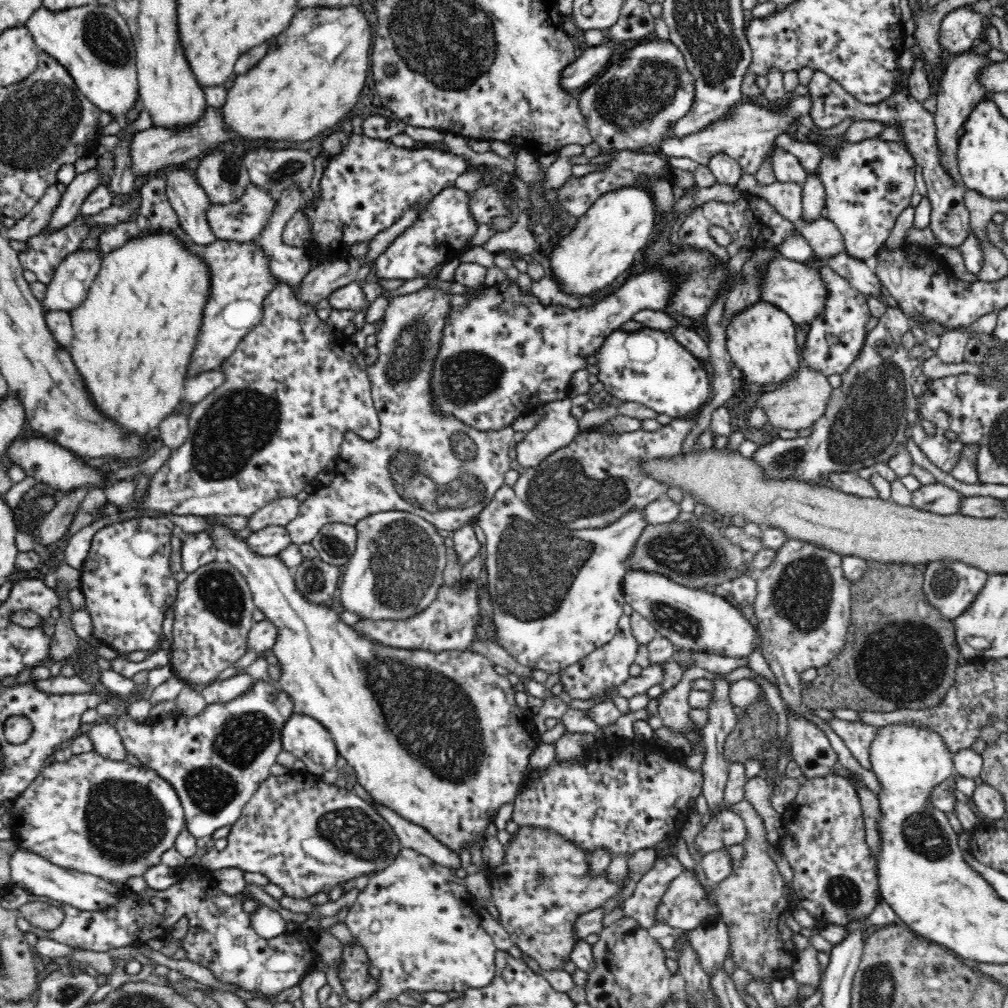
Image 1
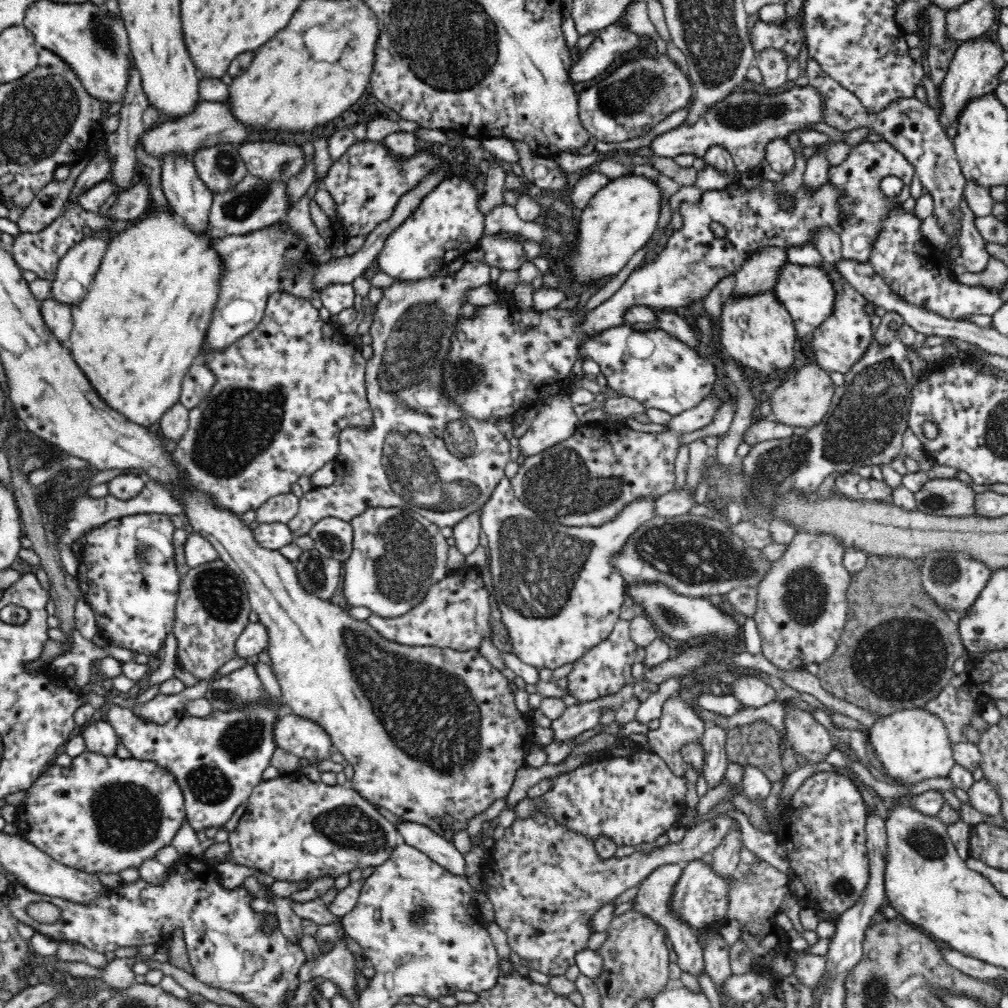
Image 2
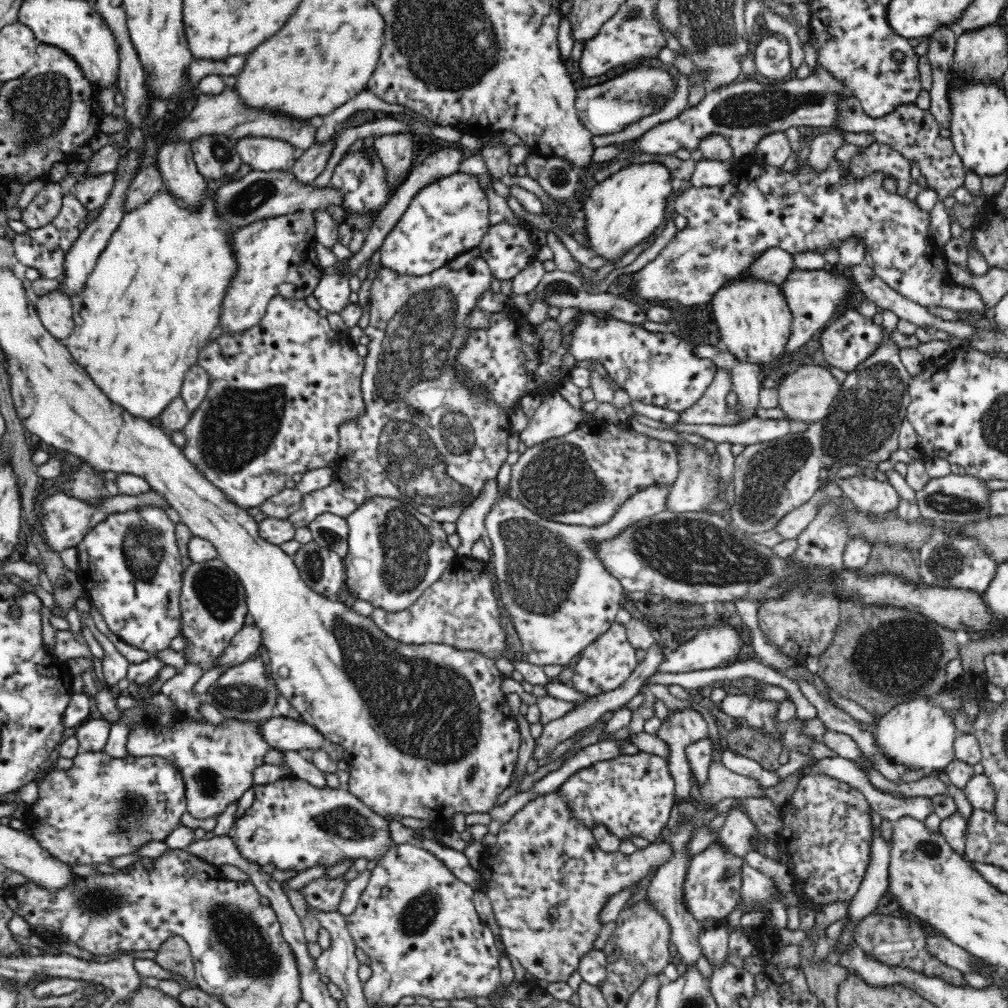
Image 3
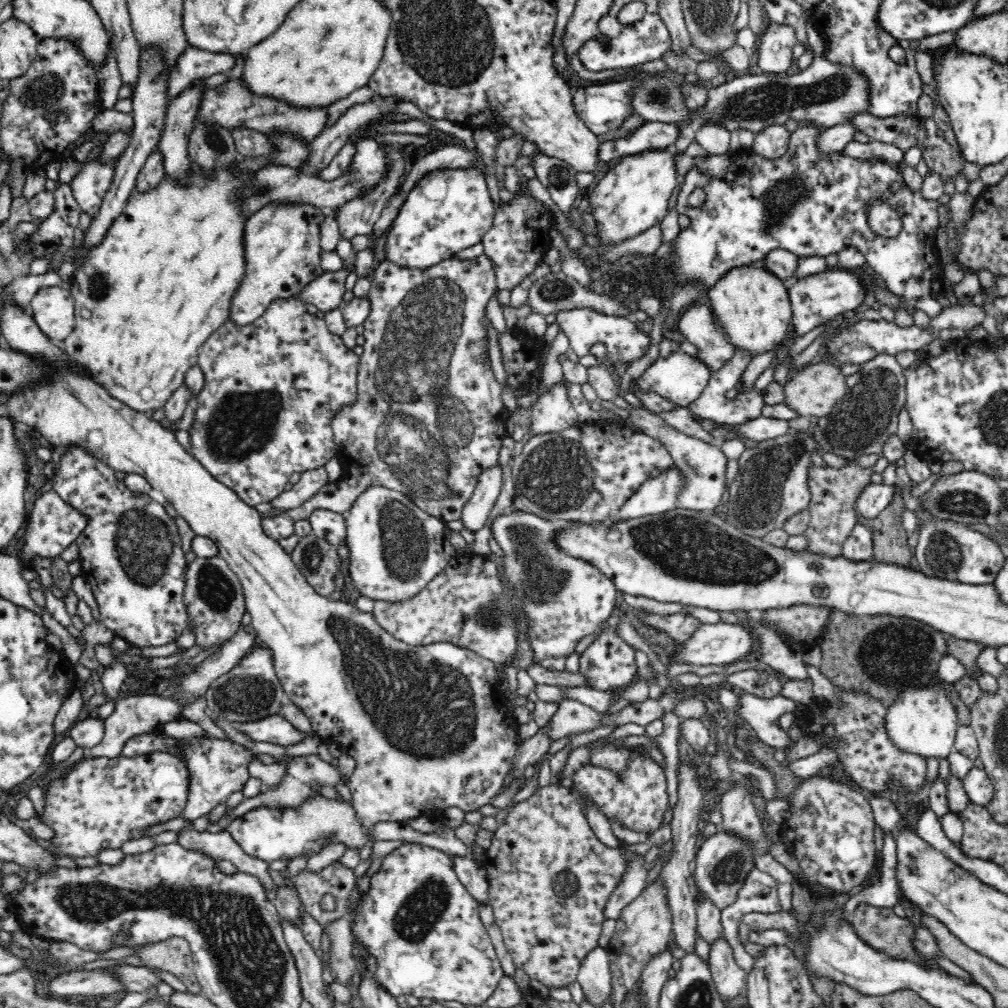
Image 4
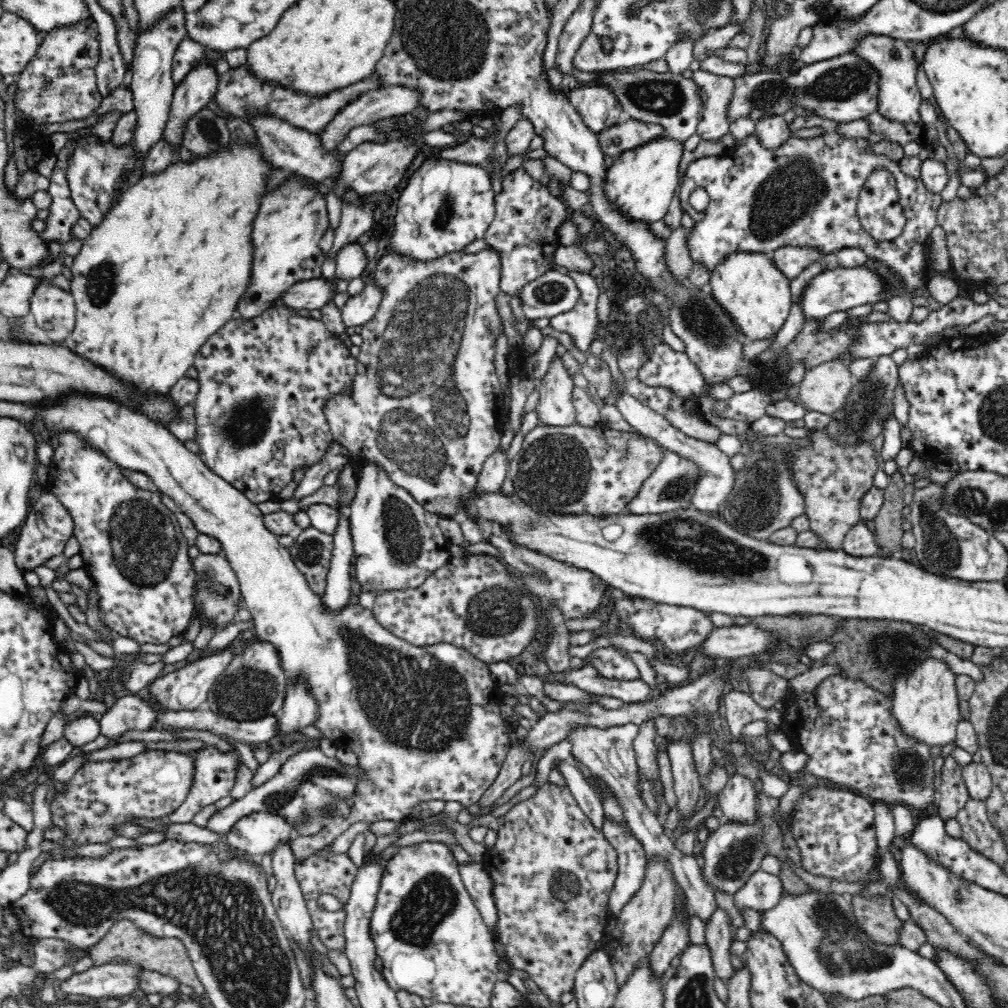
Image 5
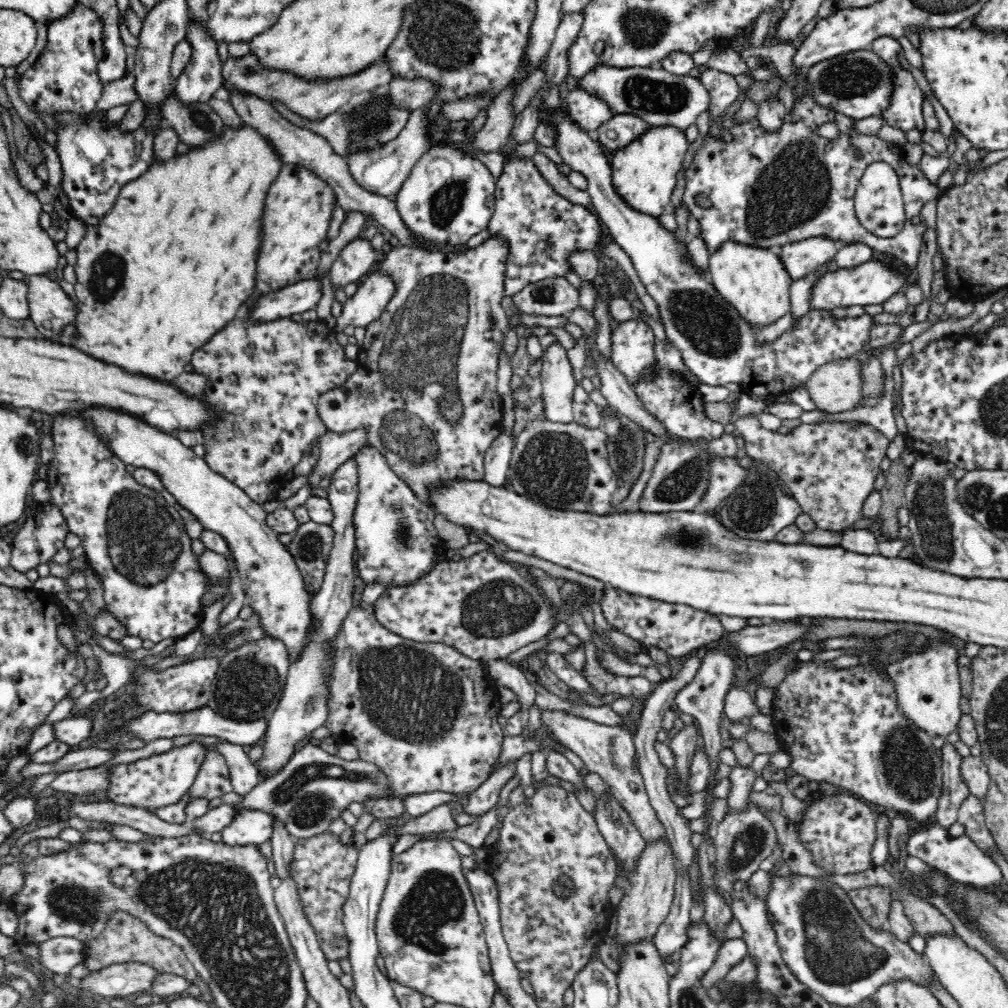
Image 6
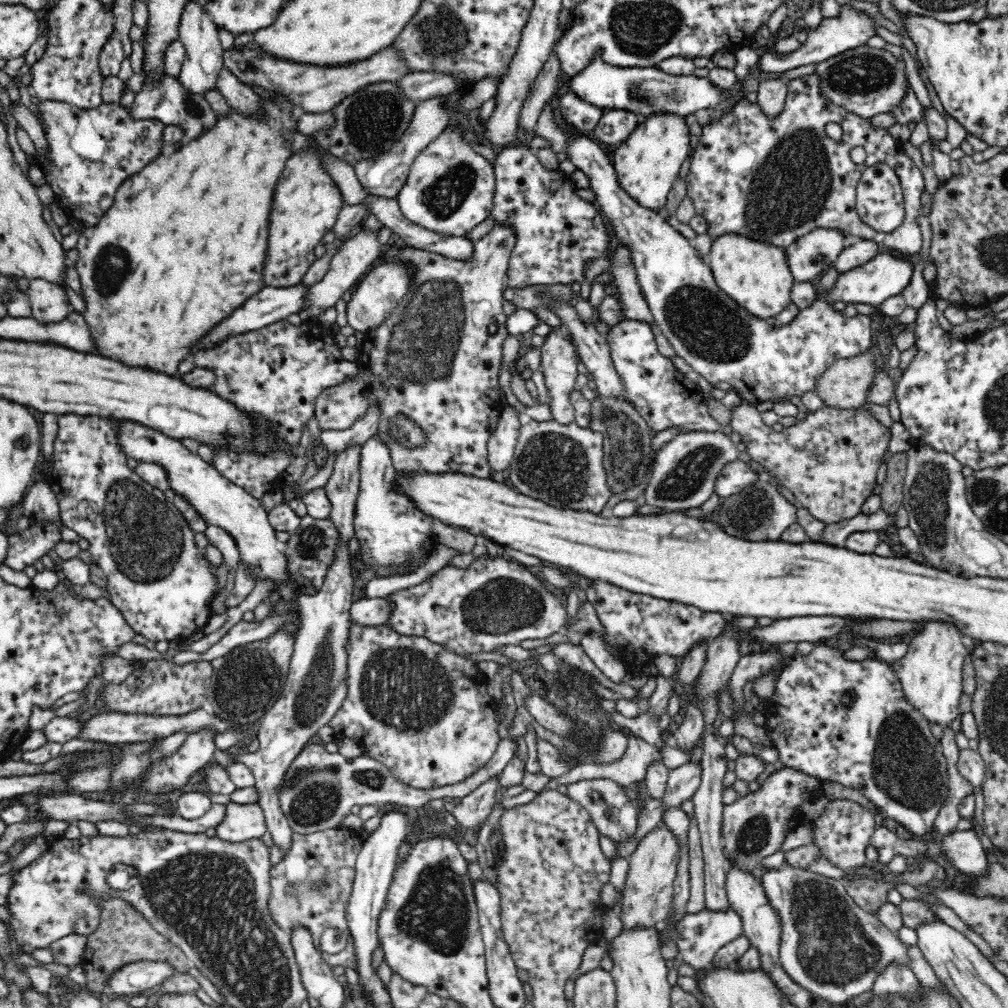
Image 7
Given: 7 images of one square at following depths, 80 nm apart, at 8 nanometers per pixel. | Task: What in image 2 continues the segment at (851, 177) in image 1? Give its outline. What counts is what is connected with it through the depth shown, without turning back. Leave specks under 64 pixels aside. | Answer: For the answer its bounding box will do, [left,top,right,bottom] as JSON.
[827,141,916,262]

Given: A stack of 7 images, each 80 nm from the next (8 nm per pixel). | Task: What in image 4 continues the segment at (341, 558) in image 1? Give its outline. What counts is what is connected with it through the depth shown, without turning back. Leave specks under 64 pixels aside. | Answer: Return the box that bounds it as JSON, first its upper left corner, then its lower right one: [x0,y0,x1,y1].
[309,510,347,550]

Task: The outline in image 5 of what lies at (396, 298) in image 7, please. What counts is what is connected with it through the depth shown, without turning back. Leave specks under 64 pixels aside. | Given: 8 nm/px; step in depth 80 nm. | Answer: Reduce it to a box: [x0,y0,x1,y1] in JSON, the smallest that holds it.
[341,282,382,326]

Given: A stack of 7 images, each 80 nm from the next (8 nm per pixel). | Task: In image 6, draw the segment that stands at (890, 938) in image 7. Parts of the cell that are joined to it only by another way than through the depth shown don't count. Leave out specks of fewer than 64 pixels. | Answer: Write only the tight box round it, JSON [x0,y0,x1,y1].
[767,875,938,1007]

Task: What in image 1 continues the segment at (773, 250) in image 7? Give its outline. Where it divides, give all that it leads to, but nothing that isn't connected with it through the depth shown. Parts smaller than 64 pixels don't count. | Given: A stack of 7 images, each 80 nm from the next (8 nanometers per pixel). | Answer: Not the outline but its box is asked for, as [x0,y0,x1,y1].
[725,301,800,386]

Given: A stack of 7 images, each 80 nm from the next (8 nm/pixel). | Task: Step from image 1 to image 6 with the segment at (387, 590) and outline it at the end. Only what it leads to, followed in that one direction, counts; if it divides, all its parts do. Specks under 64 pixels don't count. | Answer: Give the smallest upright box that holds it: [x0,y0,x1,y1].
[352,447,448,588]

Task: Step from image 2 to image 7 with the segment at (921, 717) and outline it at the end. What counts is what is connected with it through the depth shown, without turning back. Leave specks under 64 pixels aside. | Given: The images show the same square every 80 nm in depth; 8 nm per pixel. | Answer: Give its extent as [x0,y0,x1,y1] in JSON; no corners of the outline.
[889,622,968,729]

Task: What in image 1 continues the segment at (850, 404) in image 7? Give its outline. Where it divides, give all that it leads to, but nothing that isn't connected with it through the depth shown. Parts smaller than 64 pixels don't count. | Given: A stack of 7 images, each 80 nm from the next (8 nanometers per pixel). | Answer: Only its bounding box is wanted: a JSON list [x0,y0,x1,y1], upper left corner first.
[751,367,833,432]

